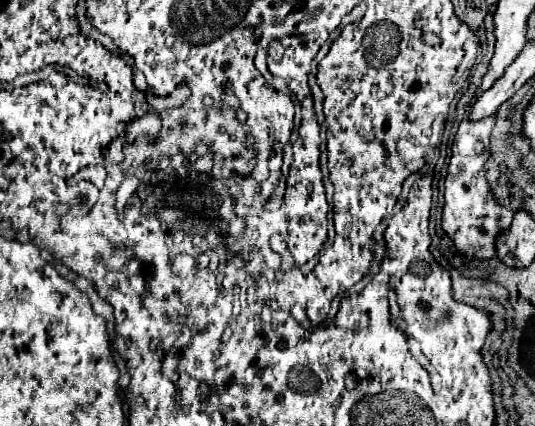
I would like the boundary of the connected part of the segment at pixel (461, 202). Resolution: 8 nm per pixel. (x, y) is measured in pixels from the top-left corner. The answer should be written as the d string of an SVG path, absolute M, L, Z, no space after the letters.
M467 117L461 121L459 131L455 135L455 143L453 143L453 157L449 163L449 173L445 179L445 207L443 207L443 219L441 225L445 229L445 233L451 237L451 241L455 243L455 249L461 257L467 259L491 259L495 257L495 239L507 231L507 227L513 221L513 211L499 205L495 201L495 197L489 191L487 185L487 173L485 173L485 161L489 157L489 133L493 129L495 117L487 119L487 123L467 123Z

